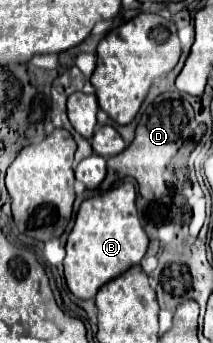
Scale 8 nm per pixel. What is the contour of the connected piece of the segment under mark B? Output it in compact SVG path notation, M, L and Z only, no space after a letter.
M128 181L82 201L74 219L74 227L66 241L64 259L64 277L68 289L78 299L92 299L104 283L118 277L124 269L140 263L140 259L144 257L149 238L146 237L134 201L136 189Z

